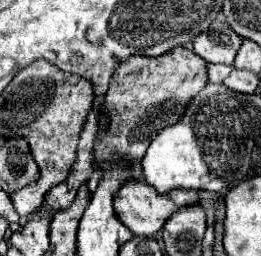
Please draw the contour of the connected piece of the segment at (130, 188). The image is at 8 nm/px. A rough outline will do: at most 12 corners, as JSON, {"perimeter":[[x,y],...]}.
{"perimeter":[[142,178],[114,196],[118,220],[136,236],[152,236],[196,190],[158,194]]}

